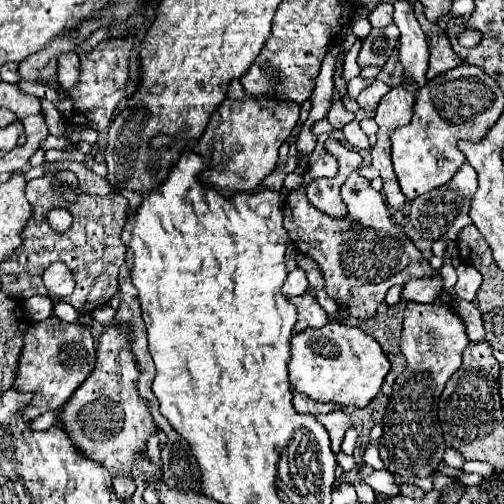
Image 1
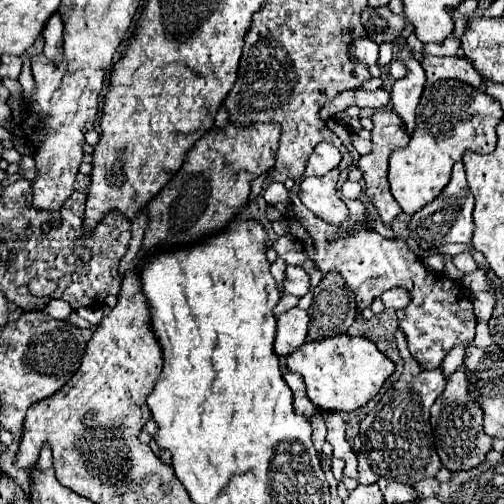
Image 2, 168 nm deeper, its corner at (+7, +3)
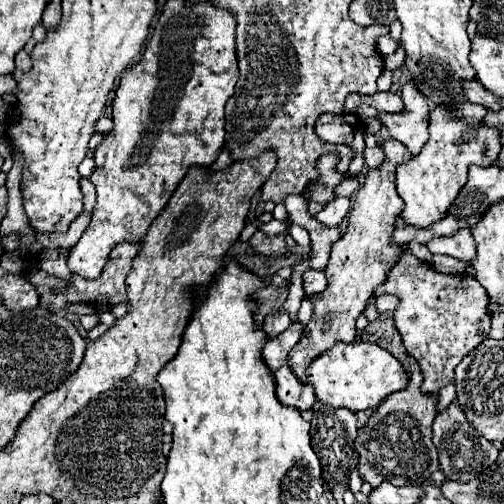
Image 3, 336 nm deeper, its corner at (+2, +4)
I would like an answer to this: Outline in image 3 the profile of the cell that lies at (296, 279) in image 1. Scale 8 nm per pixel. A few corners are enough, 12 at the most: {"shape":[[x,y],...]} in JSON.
{"shape":[[323,270],[303,274],[303,290],[307,296],[321,294],[327,288]]}

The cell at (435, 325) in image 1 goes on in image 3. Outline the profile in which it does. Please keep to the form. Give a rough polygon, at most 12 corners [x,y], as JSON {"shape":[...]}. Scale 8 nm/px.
{"shape":[[409,356],[409,386],[359,430],[359,476],[427,484],[437,396]]}

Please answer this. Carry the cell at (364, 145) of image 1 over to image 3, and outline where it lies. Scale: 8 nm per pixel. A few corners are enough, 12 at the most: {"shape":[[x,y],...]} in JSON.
{"shape":[[365,148],[367,168],[379,168],[385,160],[383,148]]}

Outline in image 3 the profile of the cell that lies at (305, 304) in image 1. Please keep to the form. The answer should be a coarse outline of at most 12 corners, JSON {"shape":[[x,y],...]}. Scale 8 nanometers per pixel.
{"shape":[[293,322],[261,352],[265,366],[275,372],[287,362],[289,350],[303,336]]}

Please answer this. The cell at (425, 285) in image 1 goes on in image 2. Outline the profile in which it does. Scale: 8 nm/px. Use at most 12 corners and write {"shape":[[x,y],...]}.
{"shape":[[400,287],[386,291],[382,297],[386,307],[406,309],[410,291]]}

